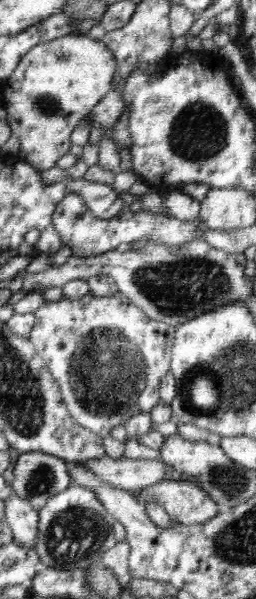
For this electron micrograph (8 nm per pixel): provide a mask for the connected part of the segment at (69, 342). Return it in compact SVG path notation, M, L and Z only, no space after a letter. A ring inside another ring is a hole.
M119 291L107 297L86 295L76 300L41 300L40 308L33 313L34 324L28 338L58 382L63 402L75 422L105 437L114 426L123 425L127 417L149 413L160 402L159 383L170 370L177 326L150 319Z

